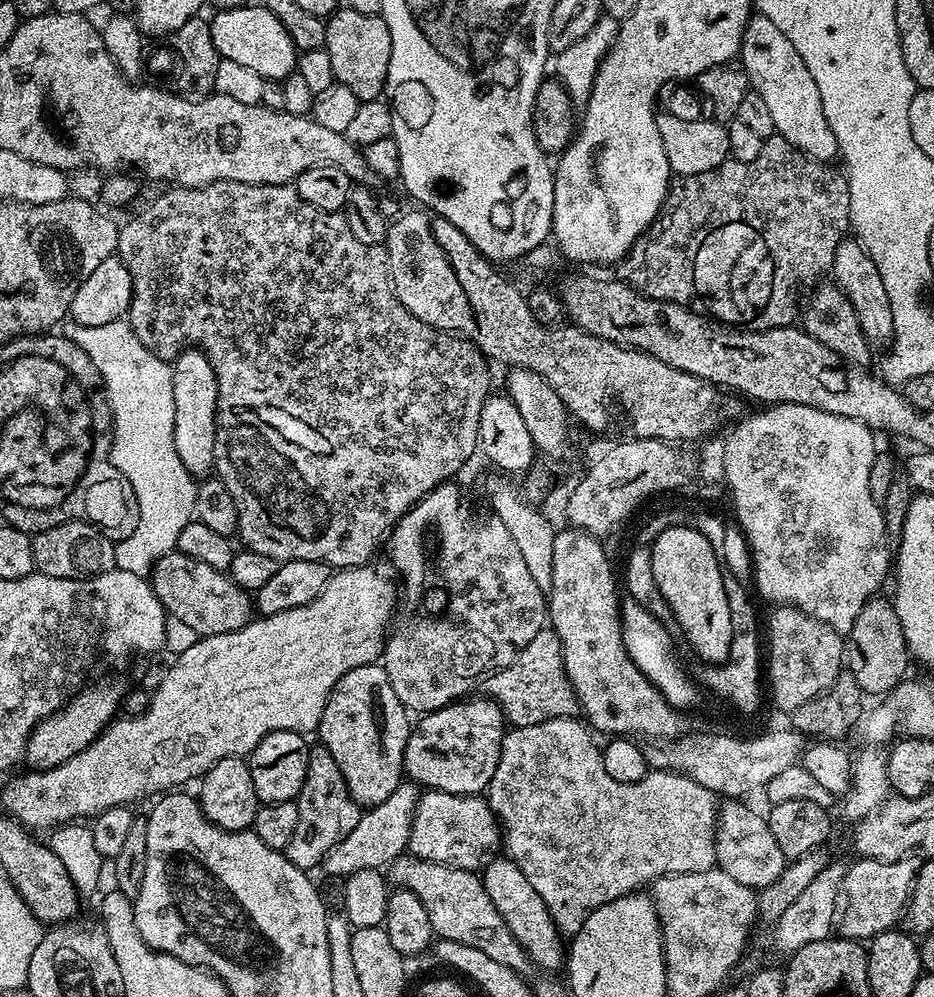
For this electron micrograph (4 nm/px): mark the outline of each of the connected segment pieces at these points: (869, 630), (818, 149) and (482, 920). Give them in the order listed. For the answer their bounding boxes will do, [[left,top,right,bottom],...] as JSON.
[[846,594,910,698],[739,14,838,162],[388,854,530,973]]

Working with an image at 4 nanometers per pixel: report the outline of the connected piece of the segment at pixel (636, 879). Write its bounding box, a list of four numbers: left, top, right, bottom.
[486,716,718,934]

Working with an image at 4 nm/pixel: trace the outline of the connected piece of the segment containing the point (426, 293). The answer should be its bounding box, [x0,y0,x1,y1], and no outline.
[386,211,477,338]

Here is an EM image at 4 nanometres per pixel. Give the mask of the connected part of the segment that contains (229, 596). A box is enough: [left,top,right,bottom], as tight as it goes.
[150,550,254,637]

